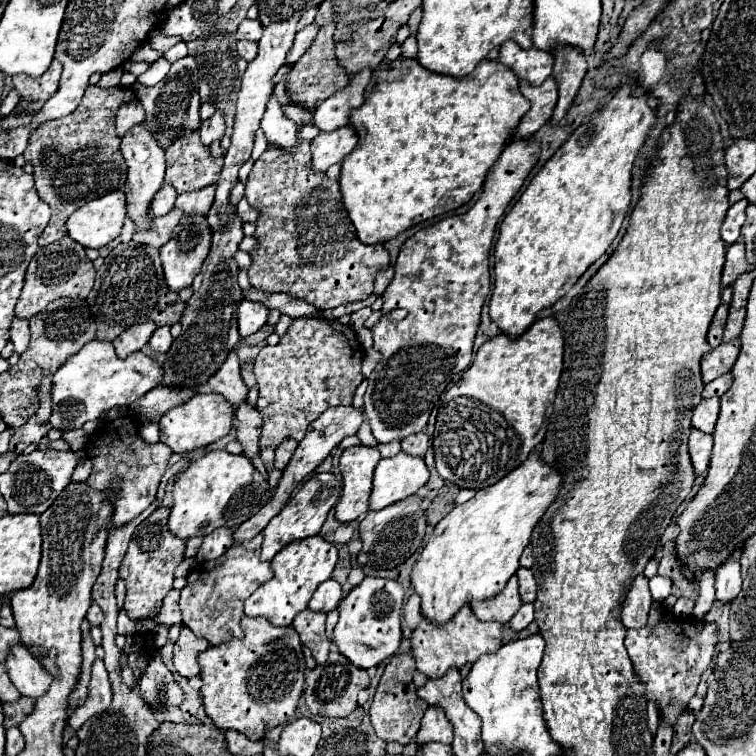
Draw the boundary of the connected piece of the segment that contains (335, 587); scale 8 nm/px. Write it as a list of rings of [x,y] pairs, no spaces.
[[[328,579],[328,581],[324,581],[314,591],[314,595],[310,599],[310,609],[312,611],[324,611],[324,613],[328,613],[328,611],[332,611],[332,609],[338,607],[340,599],[342,599],[340,583],[336,583],[334,579]]]

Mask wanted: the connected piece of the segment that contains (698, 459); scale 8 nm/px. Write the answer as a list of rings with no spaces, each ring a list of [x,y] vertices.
[[[692,429],[690,439],[688,439],[688,451],[690,451],[694,473],[696,473],[696,477],[700,477],[708,469],[708,463],[710,463],[712,435],[706,435],[698,429]]]

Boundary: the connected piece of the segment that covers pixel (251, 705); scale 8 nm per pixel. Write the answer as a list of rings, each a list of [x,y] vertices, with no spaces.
[[[242,617],[244,639],[208,647],[198,655],[206,715],[222,731],[240,731],[258,741],[264,731],[286,725],[304,691],[304,655],[294,627],[274,627],[262,617]]]

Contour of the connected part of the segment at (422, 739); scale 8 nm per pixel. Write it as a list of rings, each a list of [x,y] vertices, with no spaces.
[[[430,705],[426,709],[426,715],[422,719],[422,727],[416,735],[416,741],[418,741],[418,745],[432,743],[432,741],[452,743],[452,723],[448,721],[446,713],[440,707]]]

